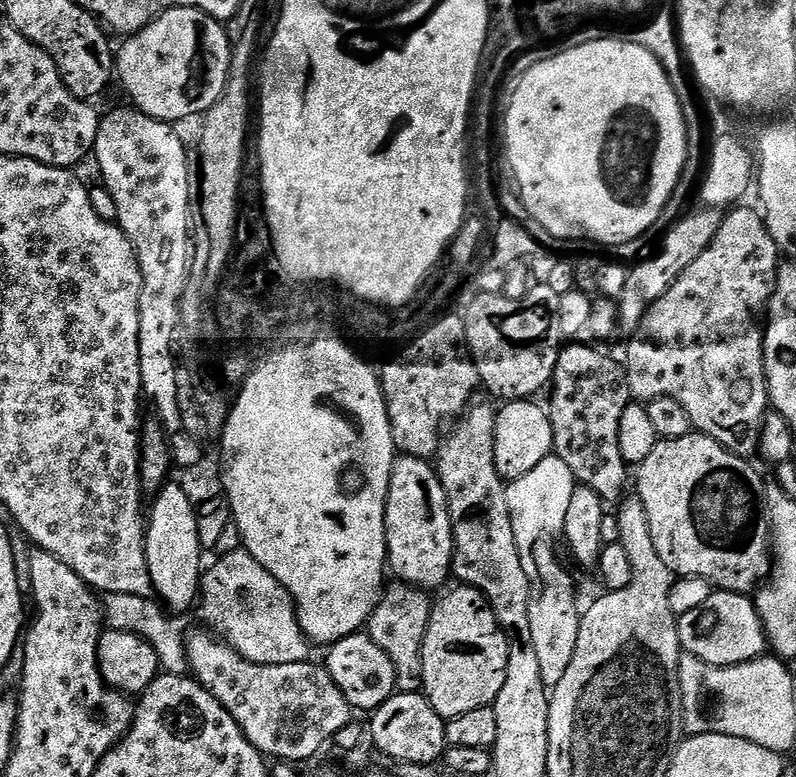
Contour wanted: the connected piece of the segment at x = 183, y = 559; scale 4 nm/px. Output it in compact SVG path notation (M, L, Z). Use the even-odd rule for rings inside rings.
M179 482L165 484L153 500L156 501L153 504L151 501L150 511L146 516L146 535L144 538L146 562L150 570L155 595L173 613L181 614L180 612L186 611L192 603L193 605L197 603L200 594L200 581L202 579L200 555L202 555L202 549L198 538L197 505L193 504L186 496Z

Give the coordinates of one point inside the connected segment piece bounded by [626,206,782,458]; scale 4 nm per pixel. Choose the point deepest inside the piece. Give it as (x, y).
(702, 343)

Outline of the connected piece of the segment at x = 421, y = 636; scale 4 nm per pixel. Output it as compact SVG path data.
M403 582L389 583L366 625L366 635L375 640L378 646L382 646L390 662L394 662L399 692L414 693L423 689L422 650L434 603L433 597L428 596L431 595L423 588L414 588Z

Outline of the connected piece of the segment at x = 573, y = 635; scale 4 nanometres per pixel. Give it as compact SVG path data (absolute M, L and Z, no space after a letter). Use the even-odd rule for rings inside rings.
M555 454L542 458L534 470L522 474L522 478L511 481L506 487L506 506L510 506L510 524L514 526L514 540L518 542L520 557L525 568L538 581L539 591L540 588L544 591L532 602L530 634L534 638L538 662L542 665L542 682L549 690L562 682L562 674L566 674L566 666L570 666L570 658L574 658L582 615L581 605L576 605L576 584L564 569L560 552L556 549L556 543L561 543L564 535L570 498L577 487L575 474Z

